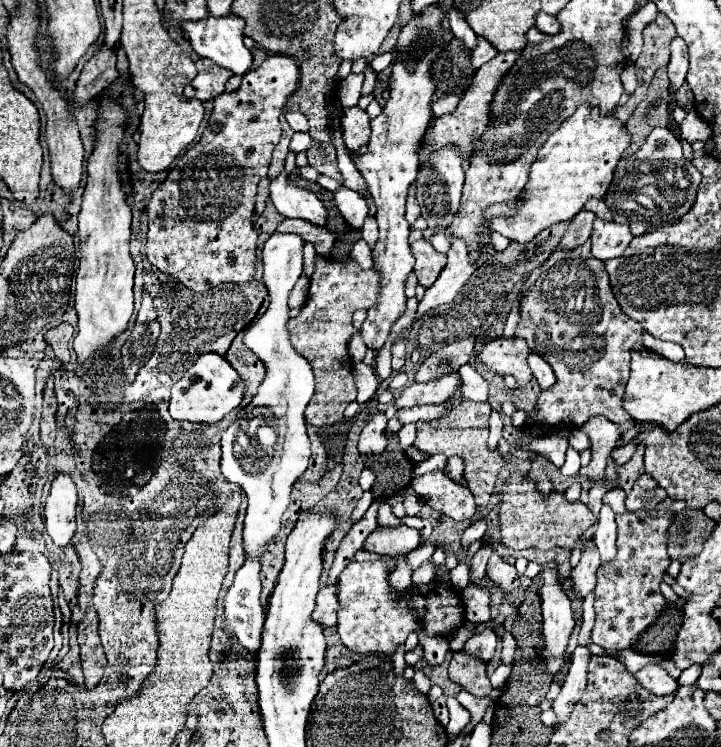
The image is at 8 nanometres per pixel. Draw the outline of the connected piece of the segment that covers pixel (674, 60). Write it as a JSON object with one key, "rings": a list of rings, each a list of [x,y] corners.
{"rings":[[[674,38],[672,44],[670,44],[670,50],[672,50],[672,58],[670,58],[670,64],[668,64],[668,80],[670,80],[670,90],[674,94],[674,92],[678,92],[678,88],[686,80],[688,46],[682,38]]]}

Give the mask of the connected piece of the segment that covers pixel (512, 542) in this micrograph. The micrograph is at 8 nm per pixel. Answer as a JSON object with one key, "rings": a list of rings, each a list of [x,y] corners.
{"rings":[[[512,474],[508,478],[508,484],[504,486],[504,492],[500,494],[500,534],[502,534],[502,544],[512,550],[524,550],[524,548],[540,548],[540,550],[550,550],[554,546],[560,546],[568,550],[570,554],[580,548],[584,550],[588,540],[582,540],[582,534],[596,524],[596,516],[588,510],[586,504],[578,502],[568,502],[564,494],[552,492],[546,500],[540,498],[542,494],[532,486],[532,480],[526,474]]]}

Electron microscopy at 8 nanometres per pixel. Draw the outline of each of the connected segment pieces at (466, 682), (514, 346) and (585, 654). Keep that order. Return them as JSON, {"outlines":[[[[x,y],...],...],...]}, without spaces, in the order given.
{"outlines":[[[[464,652],[452,654],[452,662],[448,666],[448,676],[462,690],[468,690],[470,694],[474,694],[478,698],[498,700],[506,687],[505,683],[502,687],[494,688],[486,676],[486,664]]],[[[512,336],[512,338],[496,338],[488,342],[482,352],[478,354],[480,362],[486,366],[486,370],[500,372],[500,376],[514,376],[518,380],[518,386],[522,388],[532,380],[532,372],[526,364],[530,350],[524,342],[524,338]]],[[[578,646],[570,658],[570,670],[566,674],[564,686],[558,694],[558,698],[552,704],[552,710],[556,712],[556,724],[554,730],[560,728],[566,720],[568,714],[572,714],[572,706],[580,700],[580,696],[584,694],[586,688],[586,666],[590,660],[590,652],[584,646]]]]}

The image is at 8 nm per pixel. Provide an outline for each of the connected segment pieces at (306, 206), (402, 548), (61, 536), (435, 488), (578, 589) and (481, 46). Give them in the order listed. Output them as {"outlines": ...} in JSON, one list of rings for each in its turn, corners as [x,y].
{"outlines":[[[[286,172],[272,180],[270,198],[284,218],[302,218],[316,226],[328,224],[328,212],[324,204],[316,198],[316,194],[306,188],[292,186],[286,178]]],[[[378,526],[364,542],[364,550],[380,556],[398,556],[420,546],[420,532],[408,526]]],[[[56,474],[44,508],[46,530],[56,546],[70,544],[76,532],[76,486],[68,474]]],[[[432,470],[414,480],[414,490],[418,496],[426,500],[434,510],[454,518],[456,522],[464,522],[474,518],[476,504],[474,496],[468,488],[452,482],[444,472]]],[[[590,540],[588,548],[582,552],[582,560],[580,564],[572,570],[570,574],[570,582],[572,582],[572,590],[576,596],[586,596],[588,592],[594,590],[596,586],[596,570],[600,566],[600,556],[596,554],[596,546]]],[[[478,36],[478,44],[476,44],[476,48],[472,50],[472,66],[474,66],[474,68],[480,68],[482,64],[490,62],[496,54],[498,54],[496,48],[494,48],[488,40],[484,40],[482,36]]]]}

